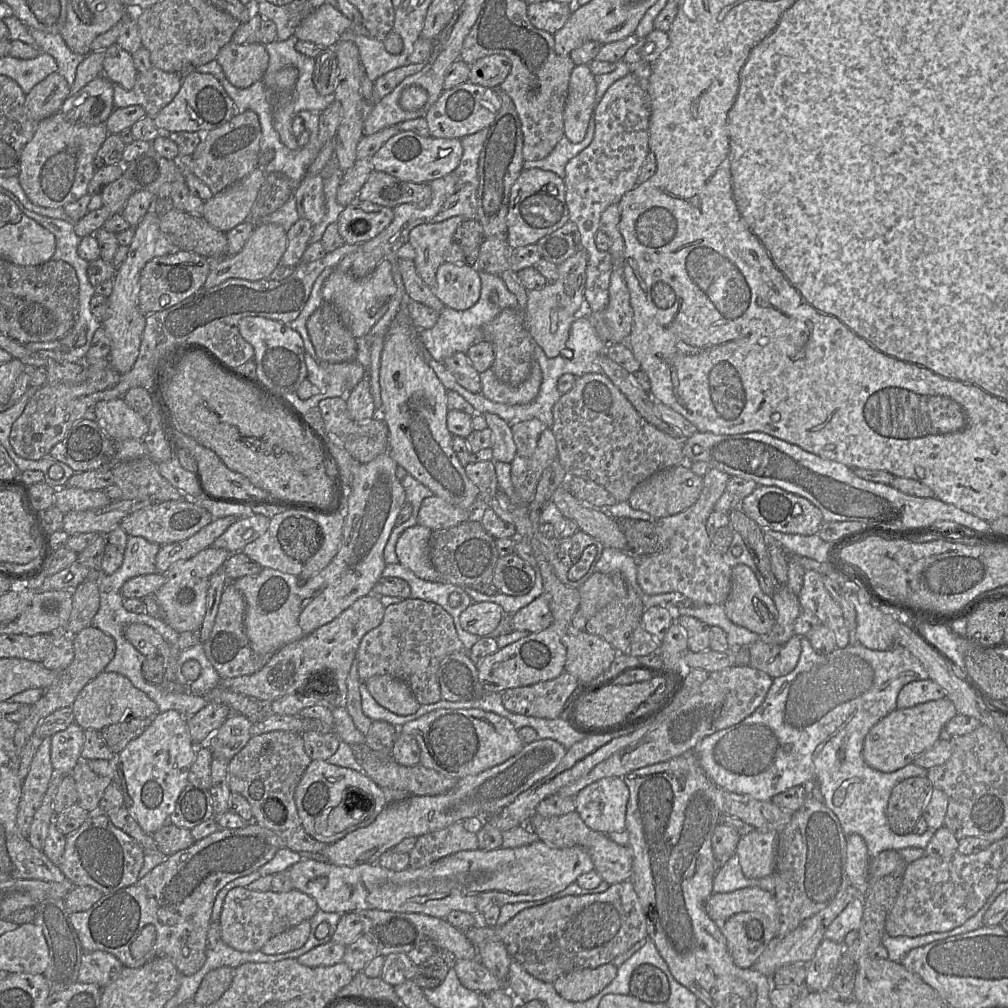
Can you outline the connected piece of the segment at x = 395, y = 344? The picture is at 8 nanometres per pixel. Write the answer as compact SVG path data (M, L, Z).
M403 305L385 336L380 357L379 374L382 407L381 414L374 418L382 418L387 424L389 431L388 454L397 465L403 467L408 474L431 490L435 496L453 506L473 510L474 515L476 515L480 511L480 506L477 505L479 490L468 478L465 467L456 456L452 448L453 435L447 428L448 391L438 379L434 370L428 366L421 356L412 328L414 327L409 314L406 312L406 305Z

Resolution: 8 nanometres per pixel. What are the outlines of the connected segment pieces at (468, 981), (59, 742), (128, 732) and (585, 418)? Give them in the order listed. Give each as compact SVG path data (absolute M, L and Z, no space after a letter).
M479 959L455 960L453 967L460 983L467 989L475 992L488 992L505 987Z
M73 722L67 729L51 737L51 763L60 773L70 775L81 760L84 745L84 729Z
M153 717L132 718L102 728L101 736L114 753L122 751L128 743L139 737L152 723Z
M604 374L577 377L574 387L553 408L551 428L558 450L558 459L568 477L591 480L609 491L618 502L627 502L634 488L654 473L686 463L683 440L660 431L648 423Z

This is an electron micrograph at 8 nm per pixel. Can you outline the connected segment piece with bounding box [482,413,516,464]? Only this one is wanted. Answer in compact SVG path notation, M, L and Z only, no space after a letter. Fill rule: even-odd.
M482 413L482 416L493 434L492 460L511 464L516 454L511 426L495 414Z

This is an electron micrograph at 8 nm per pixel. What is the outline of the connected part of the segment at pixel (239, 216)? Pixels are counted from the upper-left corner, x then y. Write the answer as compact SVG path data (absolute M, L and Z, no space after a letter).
M257 167L245 178L213 194L203 202L202 217L214 229L224 233L247 221L266 175Z

